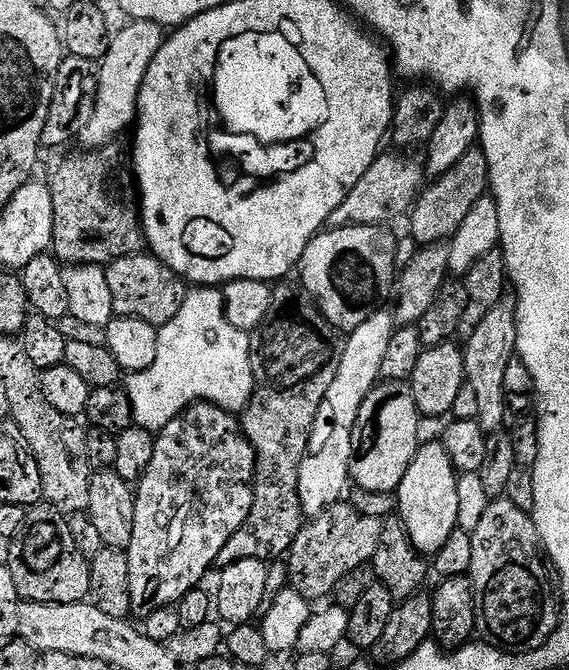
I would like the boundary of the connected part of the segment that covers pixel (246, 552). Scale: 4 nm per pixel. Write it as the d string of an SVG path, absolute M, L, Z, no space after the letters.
M277 291L272 298L270 316L270 322L257 328L250 336L252 378L258 386L253 387L250 402L242 413L244 437L256 452L252 509L246 522L242 522L230 542L222 546L215 563L215 567L220 570L226 566L234 566L234 562L246 562L247 559L272 562L275 556L283 557L292 549L294 538L298 538L306 523L305 514L300 509L298 470L308 449L308 440L312 437L318 406L322 406L322 398L326 398L326 390L330 390L334 374L338 374L340 365L341 349L338 347L338 340L336 344L337 333L327 323L316 324L318 313L311 303L303 304L292 292Z

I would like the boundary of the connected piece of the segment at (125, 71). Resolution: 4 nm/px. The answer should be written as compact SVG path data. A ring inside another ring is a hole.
M148 20L128 22L120 33L113 35L108 41L108 52L98 64L96 78L96 105L92 111L90 122L79 134L78 140L85 149L102 148L111 144L124 131L133 127L136 118L136 103L142 90L142 82L146 70L150 70L150 62L154 62L154 54L164 45L166 39L161 25L151 24Z

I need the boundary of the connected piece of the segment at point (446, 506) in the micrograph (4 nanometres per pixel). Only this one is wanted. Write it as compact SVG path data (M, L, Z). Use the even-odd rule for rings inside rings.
M421 443L410 470L406 470L406 478L402 478L400 487L394 493L398 518L404 523L413 547L421 554L435 554L442 550L451 532L457 529L458 475L452 468L453 459L443 443Z

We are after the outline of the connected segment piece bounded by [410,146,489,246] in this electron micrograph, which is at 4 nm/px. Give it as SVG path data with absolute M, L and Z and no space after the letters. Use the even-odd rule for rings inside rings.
M472 147L468 153L463 154L446 174L433 179L416 197L415 204L410 209L412 219L412 234L417 245L443 245L451 241L452 235L462 226L466 214L470 214L474 202L478 202L489 191L488 163L483 148Z

